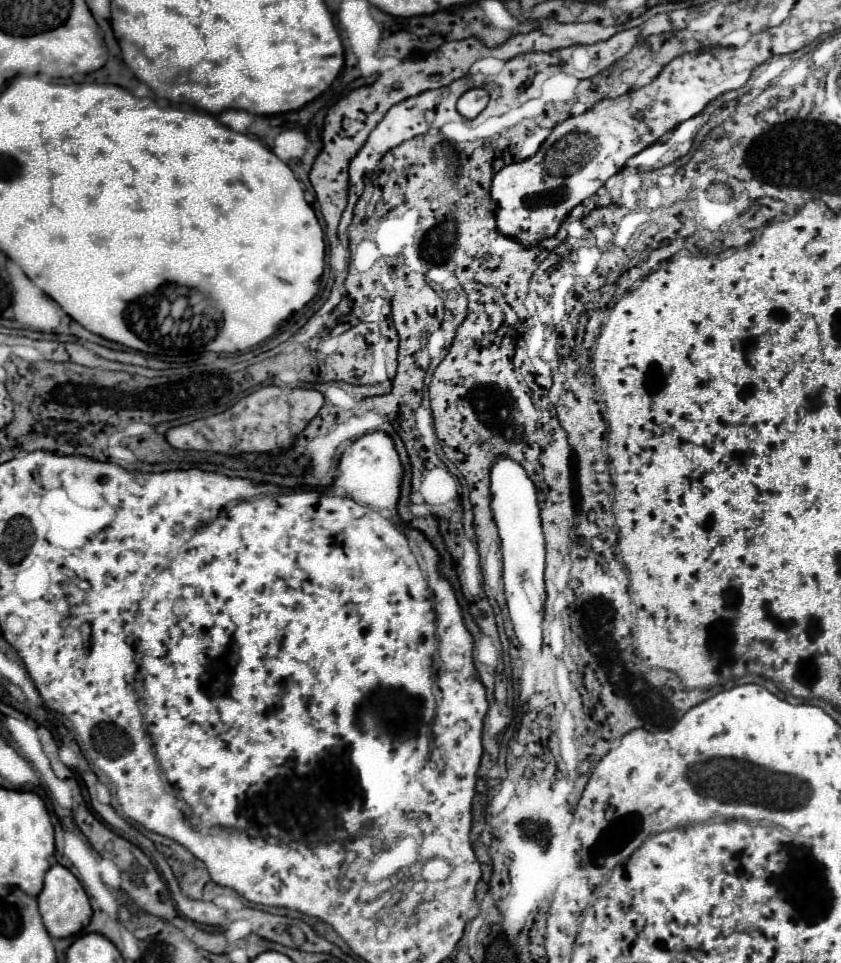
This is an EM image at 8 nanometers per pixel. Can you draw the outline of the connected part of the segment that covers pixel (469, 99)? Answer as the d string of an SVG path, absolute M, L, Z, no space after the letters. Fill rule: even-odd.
M472 88L468 92L464 92L458 100L458 112L464 116L464 118L476 118L488 104L490 96L484 88Z

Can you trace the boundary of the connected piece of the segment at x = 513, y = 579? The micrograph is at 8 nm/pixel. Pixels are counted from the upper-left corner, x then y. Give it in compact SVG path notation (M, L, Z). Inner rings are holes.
M498 456L490 466L490 510L498 528L498 538L504 556L504 592L514 624L516 638L524 648L542 644L542 618L544 618L544 536L540 524L540 506L536 486L520 462Z

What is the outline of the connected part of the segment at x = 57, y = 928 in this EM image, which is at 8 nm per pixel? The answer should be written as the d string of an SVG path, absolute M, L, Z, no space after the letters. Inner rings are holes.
M54 864L46 872L44 888L38 894L38 908L40 908L46 930L54 938L66 938L66 936L78 934L84 926L88 926L90 916L92 916L92 908L90 908L90 902L88 902L88 896L84 892L82 884L76 880L76 876L68 868L64 868L60 864Z

